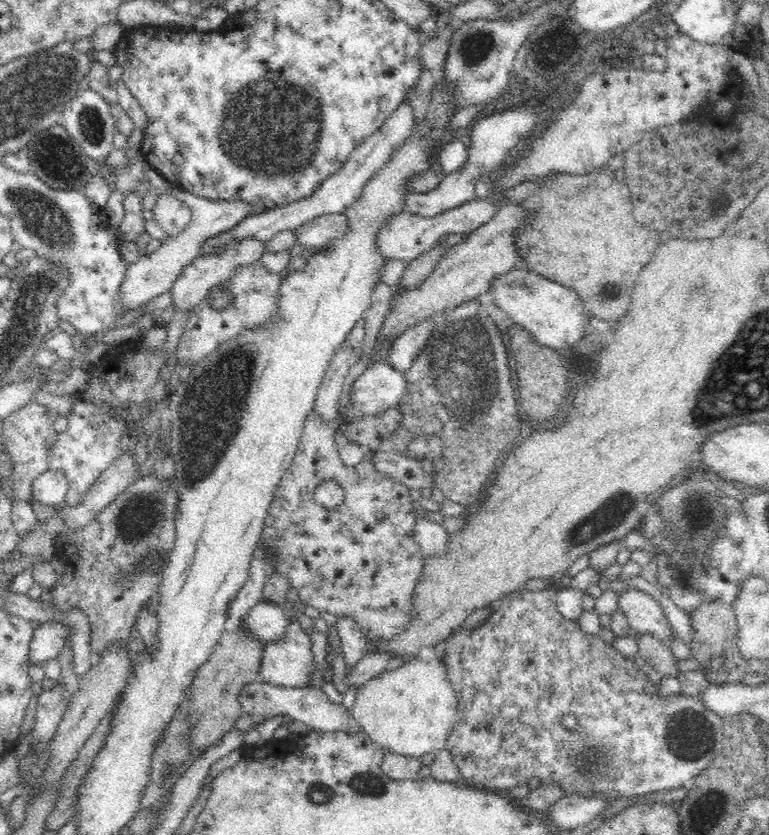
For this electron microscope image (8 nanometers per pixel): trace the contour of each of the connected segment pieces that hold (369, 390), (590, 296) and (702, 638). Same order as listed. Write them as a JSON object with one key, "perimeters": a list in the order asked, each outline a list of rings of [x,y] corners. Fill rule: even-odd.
{"perimeters":[[[[388,360],[376,362],[357,377],[351,390],[351,408],[356,416],[375,415],[398,405],[407,394],[408,381]]],[[[604,165],[583,175],[560,174],[548,180],[546,186],[536,188],[521,204],[530,212],[530,222],[516,230],[516,251],[521,258],[521,265],[548,280],[576,290],[584,298],[582,304],[586,304],[586,308],[594,308],[594,312],[584,310],[588,316],[604,320],[620,320],[626,316],[636,278],[650,262],[650,254],[654,254],[660,236],[648,230],[651,227],[638,224],[632,212],[631,192],[624,181],[616,179],[614,168]]],[[[714,599],[713,601],[704,601],[699,604],[697,609],[690,614],[692,627],[692,638],[690,640],[690,647],[692,650],[691,659],[702,664],[704,668],[704,674],[709,683],[717,685],[723,685],[724,683],[740,683],[742,676],[747,673],[748,662],[742,657],[740,649],[737,645],[737,633],[739,627],[737,626],[737,619],[735,618],[735,612],[730,603],[724,603],[722,599]]]]}

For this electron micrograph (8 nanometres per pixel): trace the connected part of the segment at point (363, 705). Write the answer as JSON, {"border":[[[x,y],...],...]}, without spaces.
{"border":[[[412,658],[398,662],[356,689],[354,706],[350,711],[368,736],[387,752],[421,758],[424,754],[436,753],[447,748],[448,737],[458,720],[458,704],[456,692],[452,690],[446,676],[446,668],[440,660],[442,659],[435,658],[426,662]]]}

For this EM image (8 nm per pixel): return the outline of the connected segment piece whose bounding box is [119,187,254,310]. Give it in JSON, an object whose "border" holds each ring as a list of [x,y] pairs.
{"border":[[[172,187],[167,192],[178,197],[192,209],[192,222],[178,236],[169,237],[166,242],[158,247],[158,250],[148,255],[142,255],[136,262],[127,266],[121,284],[122,288],[120,288],[119,303],[125,310],[138,308],[142,304],[147,304],[153,298],[169,293],[174,281],[180,276],[184,267],[199,256],[199,248],[207,238],[218,236],[218,233],[234,228],[254,210],[250,203],[246,203],[242,199],[212,201],[188,191],[180,190],[177,187]]]}

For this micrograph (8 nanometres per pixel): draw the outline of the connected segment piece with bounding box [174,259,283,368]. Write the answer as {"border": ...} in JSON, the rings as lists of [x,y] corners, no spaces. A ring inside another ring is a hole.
{"border":[[[261,259],[249,265],[240,265],[227,281],[215,286],[216,289],[221,288],[222,291],[228,291],[232,295],[232,304],[218,310],[212,307],[210,298],[207,297],[189,311],[184,332],[174,351],[177,356],[177,366],[180,368],[190,362],[198,364],[205,356],[220,348],[220,344],[236,338],[240,332],[272,324],[278,316],[282,282],[283,277],[266,269]]]}

